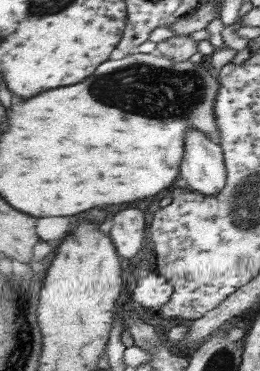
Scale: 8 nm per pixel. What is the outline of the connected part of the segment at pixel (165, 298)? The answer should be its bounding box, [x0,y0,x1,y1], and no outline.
[132,272,174,309]

